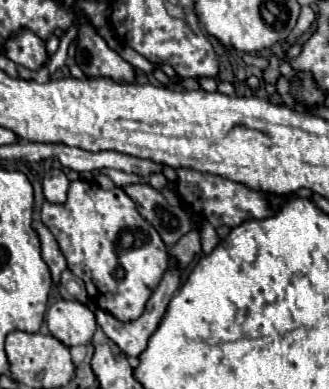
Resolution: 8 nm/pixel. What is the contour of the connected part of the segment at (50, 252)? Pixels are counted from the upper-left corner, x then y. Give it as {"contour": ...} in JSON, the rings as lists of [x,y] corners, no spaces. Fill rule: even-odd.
{"contour":[[[33,220],[33,228],[41,240],[41,256],[45,260],[45,264],[49,266],[51,270],[51,276],[53,276],[53,284],[55,284],[55,292],[57,292],[57,286],[59,286],[59,276],[61,272],[67,268],[65,264],[65,258],[57,246],[57,240],[53,238],[53,234],[47,230],[47,226],[41,222],[41,220]]]}

